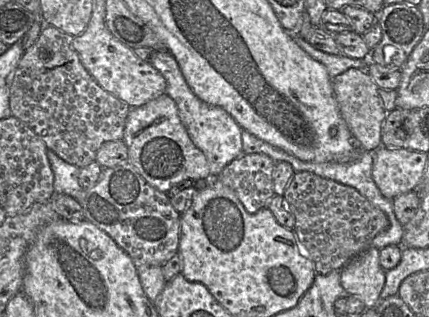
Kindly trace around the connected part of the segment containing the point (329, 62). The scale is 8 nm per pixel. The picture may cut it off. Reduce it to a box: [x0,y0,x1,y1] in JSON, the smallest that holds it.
[287,31,365,79]

